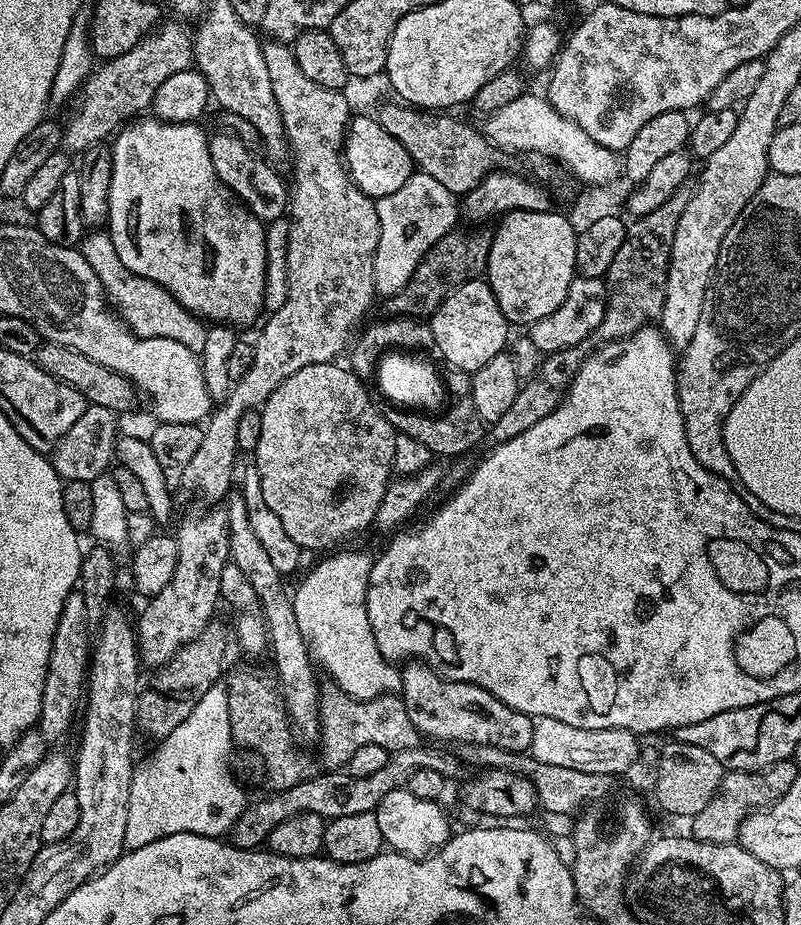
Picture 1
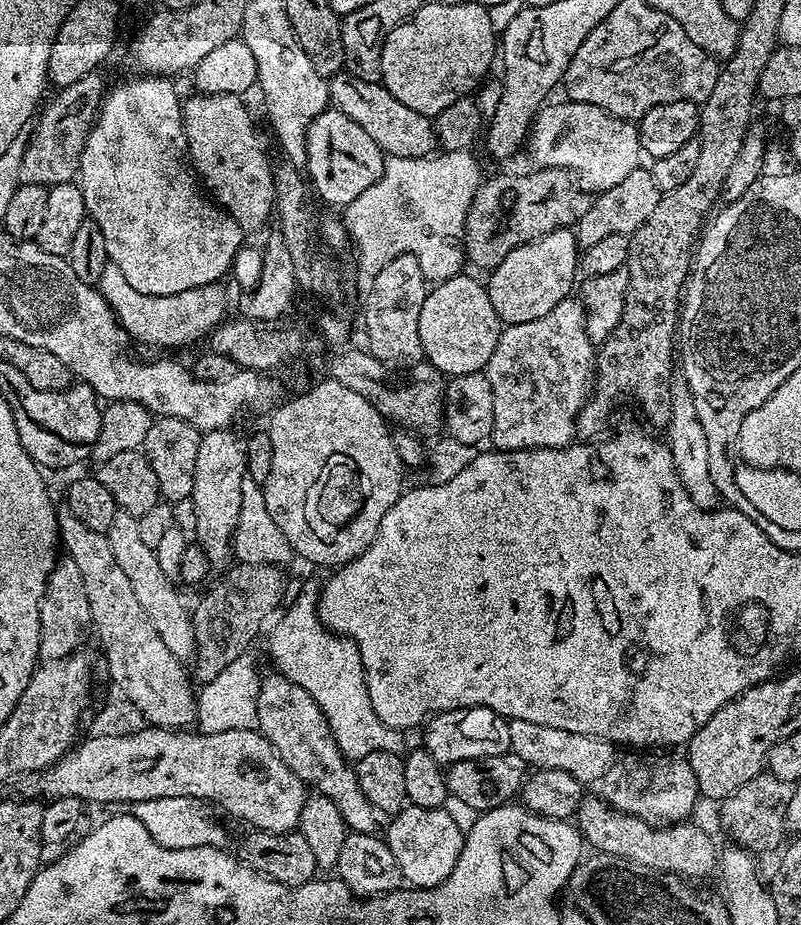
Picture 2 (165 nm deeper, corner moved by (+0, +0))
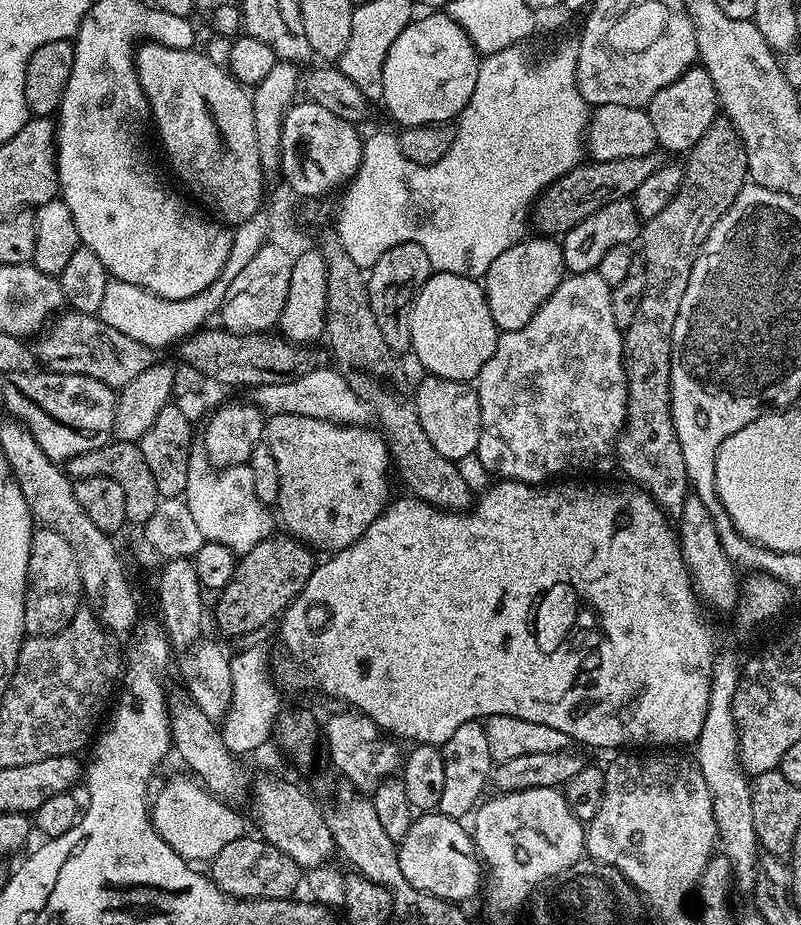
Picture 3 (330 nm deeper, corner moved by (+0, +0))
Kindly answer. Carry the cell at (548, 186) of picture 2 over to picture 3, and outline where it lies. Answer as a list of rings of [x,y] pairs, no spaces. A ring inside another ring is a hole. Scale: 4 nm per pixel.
[[[659,151],[651,152],[645,156],[631,156],[630,158],[618,158],[617,160],[597,160],[595,162],[581,162],[574,170],[570,170],[562,178],[558,178],[553,184],[541,192],[536,203],[533,204],[530,213],[530,224],[537,233],[549,238],[563,237],[578,222],[590,218],[602,206],[610,202],[627,200],[658,170],[662,163]]]

